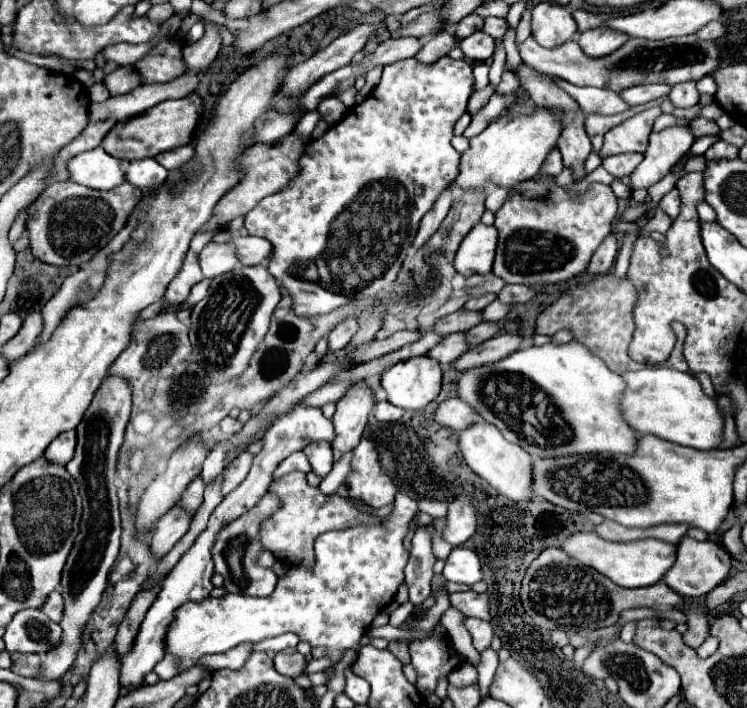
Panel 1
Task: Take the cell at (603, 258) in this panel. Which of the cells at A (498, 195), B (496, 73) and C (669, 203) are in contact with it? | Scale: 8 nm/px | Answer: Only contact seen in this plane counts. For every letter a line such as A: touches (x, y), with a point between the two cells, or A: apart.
A: apart
B: apart
C: apart

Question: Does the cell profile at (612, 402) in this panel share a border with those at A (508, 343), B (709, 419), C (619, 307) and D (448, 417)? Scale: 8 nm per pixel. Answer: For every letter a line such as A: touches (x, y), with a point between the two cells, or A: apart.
A: touches (492, 362)
B: touches (619, 406)
C: touches (595, 355)
D: touches (470, 406)

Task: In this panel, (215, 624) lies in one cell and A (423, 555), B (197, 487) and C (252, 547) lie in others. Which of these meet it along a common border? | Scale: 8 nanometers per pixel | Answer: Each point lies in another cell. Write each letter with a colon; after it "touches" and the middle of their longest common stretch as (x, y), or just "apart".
A: touches (406, 564)
B: apart
C: touches (253, 595)

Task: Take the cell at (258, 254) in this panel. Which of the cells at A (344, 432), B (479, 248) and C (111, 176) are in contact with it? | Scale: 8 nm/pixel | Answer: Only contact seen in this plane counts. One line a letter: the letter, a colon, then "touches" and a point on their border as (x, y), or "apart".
A: apart
B: apart
C: apart

